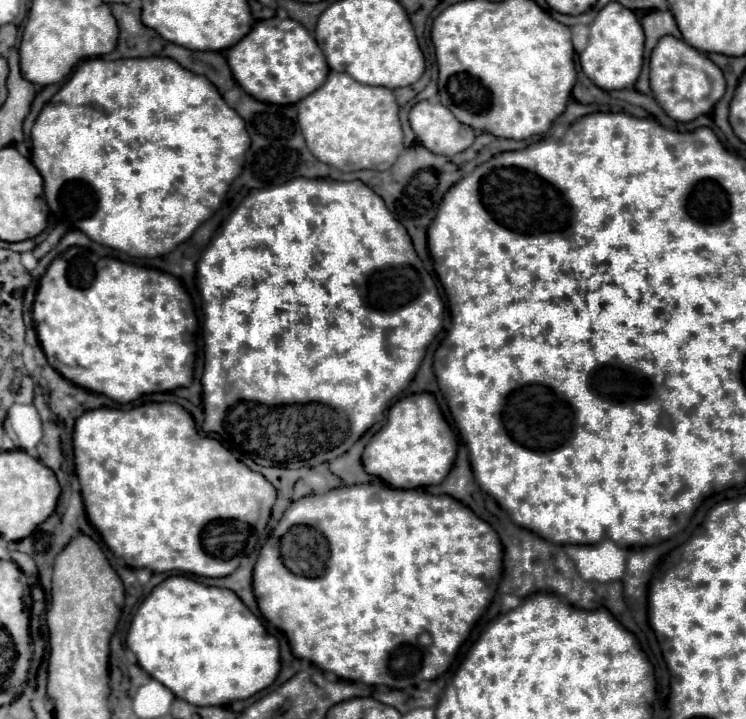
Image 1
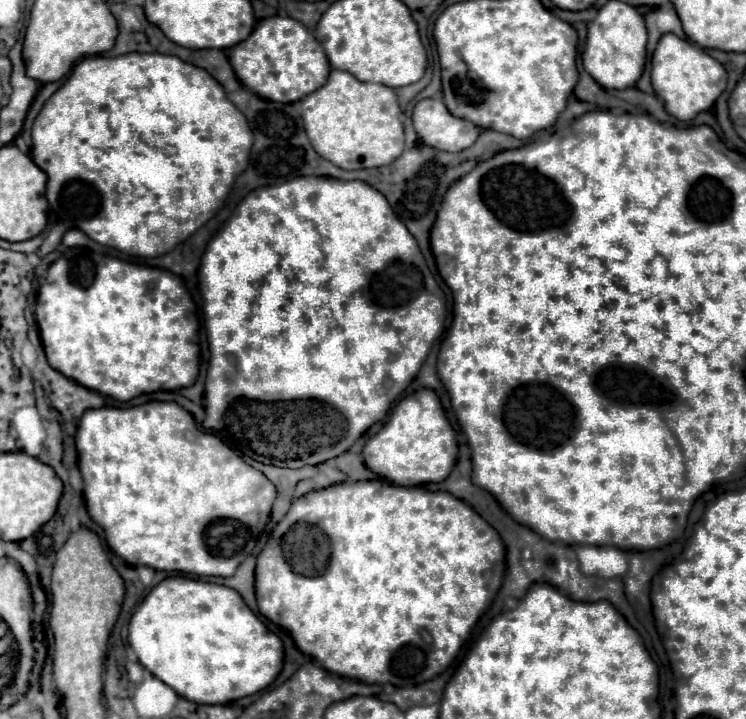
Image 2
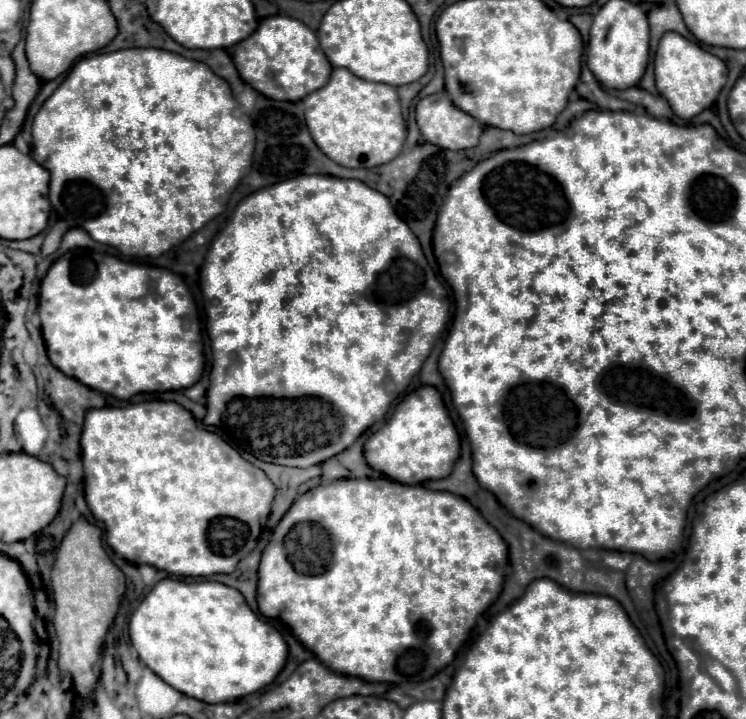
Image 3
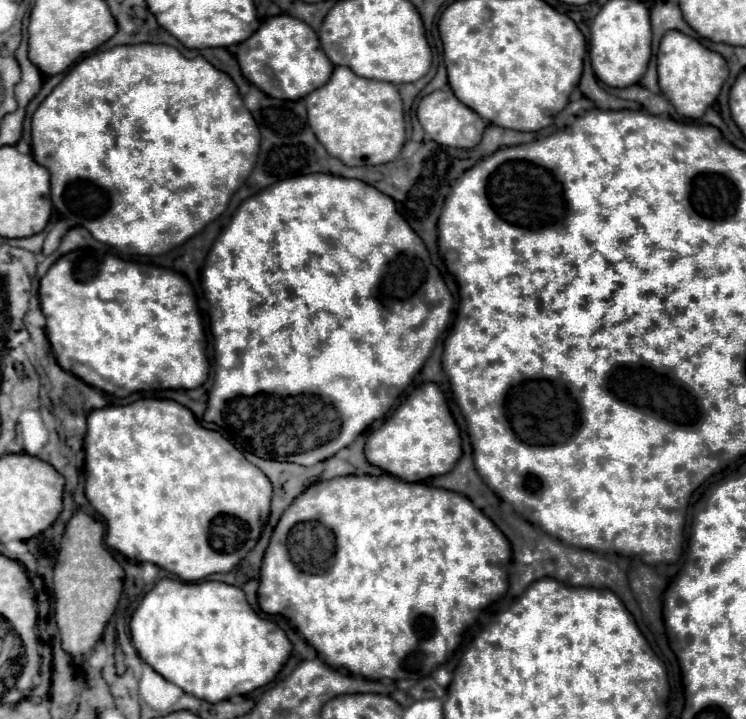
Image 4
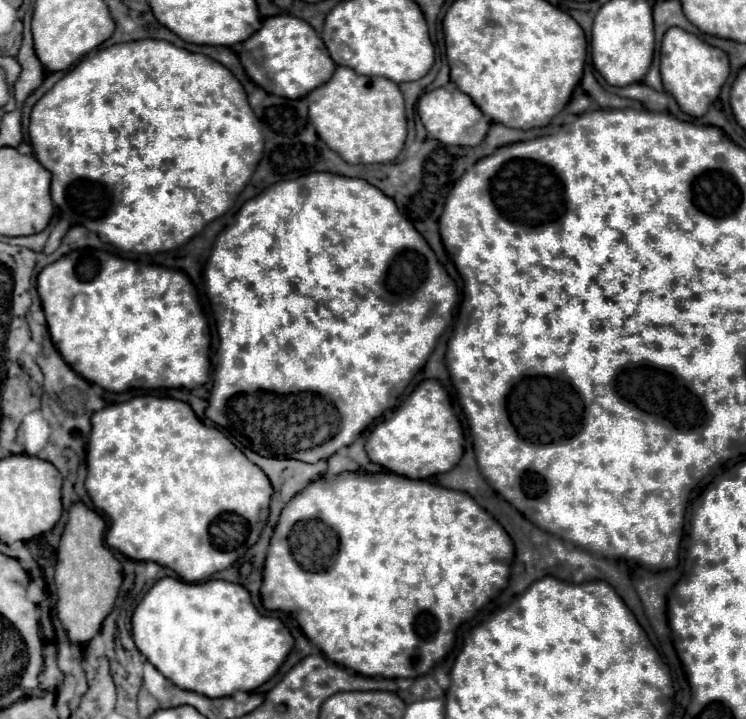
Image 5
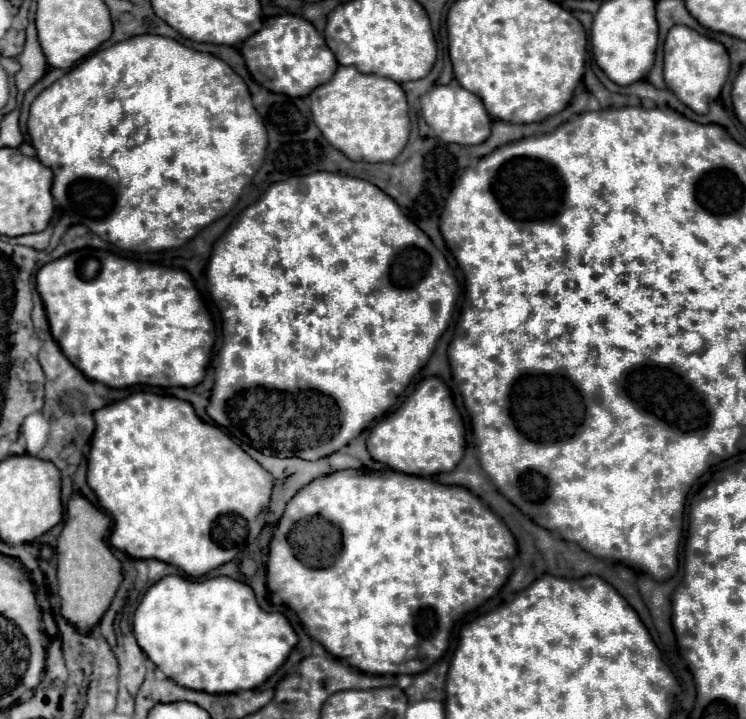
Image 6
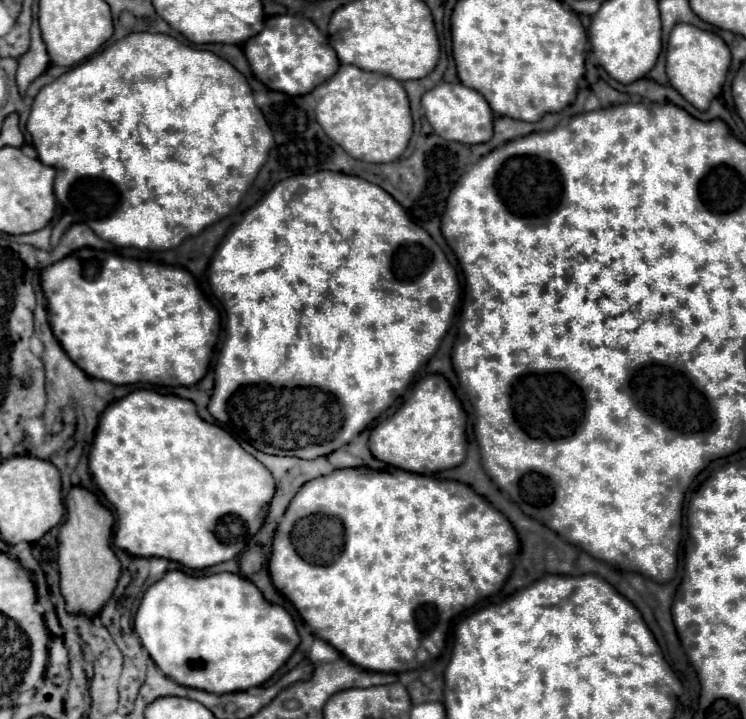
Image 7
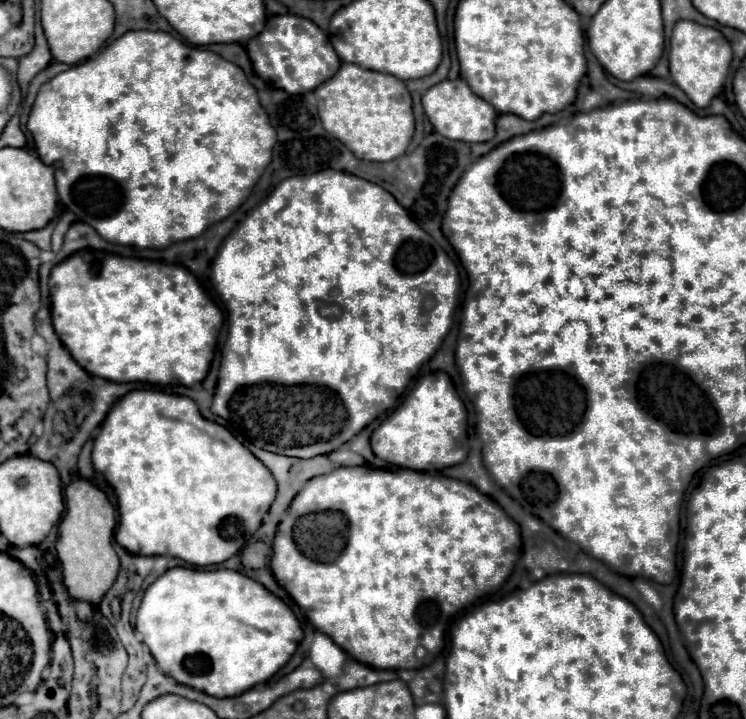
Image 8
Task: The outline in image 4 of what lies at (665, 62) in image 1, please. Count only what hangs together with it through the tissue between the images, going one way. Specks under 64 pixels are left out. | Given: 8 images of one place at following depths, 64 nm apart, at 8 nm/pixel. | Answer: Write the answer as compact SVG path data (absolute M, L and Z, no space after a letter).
M678 30L666 32L658 48L658 82L666 98L674 104L678 114L688 118L702 118L706 108L714 104L724 80L728 78L728 64L722 54L708 50L696 38Z

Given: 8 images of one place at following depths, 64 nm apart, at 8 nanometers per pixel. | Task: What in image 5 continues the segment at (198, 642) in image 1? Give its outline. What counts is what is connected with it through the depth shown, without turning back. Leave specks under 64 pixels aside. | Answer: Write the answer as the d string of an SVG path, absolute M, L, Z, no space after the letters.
M170 576L158 580L134 610L132 636L138 650L168 680L208 698L262 686L282 666L294 642L278 618L262 616L254 608L244 586L226 580L190 584Z

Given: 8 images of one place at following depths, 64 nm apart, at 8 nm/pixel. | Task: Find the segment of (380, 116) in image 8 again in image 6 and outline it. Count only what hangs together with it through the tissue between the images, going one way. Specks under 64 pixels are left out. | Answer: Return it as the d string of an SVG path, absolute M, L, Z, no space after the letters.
M340 66L330 82L318 86L312 94L312 116L316 126L322 130L324 138L338 150L342 150L350 160L362 162L392 162L406 146L410 136L408 102L404 106L404 90L398 82L382 78L376 74L362 74L354 66Z

